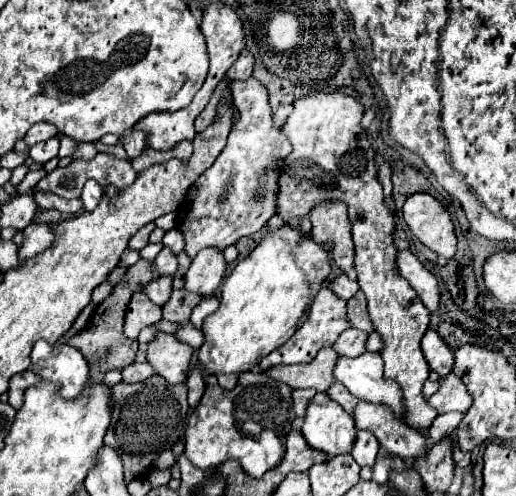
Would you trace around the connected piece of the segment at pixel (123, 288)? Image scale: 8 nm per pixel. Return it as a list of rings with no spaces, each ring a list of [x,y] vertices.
[[[139,260],[135,266],[131,266],[131,268],[127,270],[125,278],[123,278],[121,282],[115,284],[113,294],[97,306],[97,310],[93,312],[93,316],[91,316],[91,320],[87,322],[85,330],[81,330],[81,332],[75,334],[73,338],[69,338],[69,344],[75,346],[77,350],[81,350],[81,354],[83,354],[85,360],[89,360],[89,362],[97,360],[99,354],[101,354],[103,350],[109,352],[107,358],[105,358],[105,362],[99,362],[101,372],[123,370],[125,366],[133,364],[135,354],[137,354],[137,342],[125,338],[125,334],[123,334],[123,318],[125,318],[125,312],[127,312],[127,304],[131,302],[131,296],[133,296],[135,292],[141,292],[143,286],[149,284],[151,280],[153,280],[153,274],[151,274],[151,262]]]

